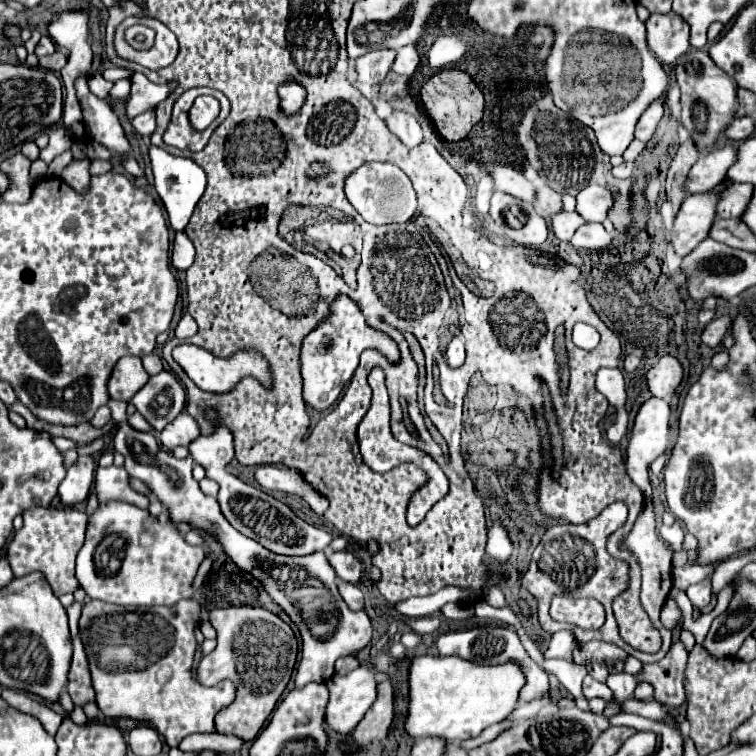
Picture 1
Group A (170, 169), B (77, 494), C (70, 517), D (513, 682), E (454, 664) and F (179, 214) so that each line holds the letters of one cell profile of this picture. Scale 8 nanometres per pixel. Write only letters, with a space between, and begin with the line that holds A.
A F
B
C
D E

